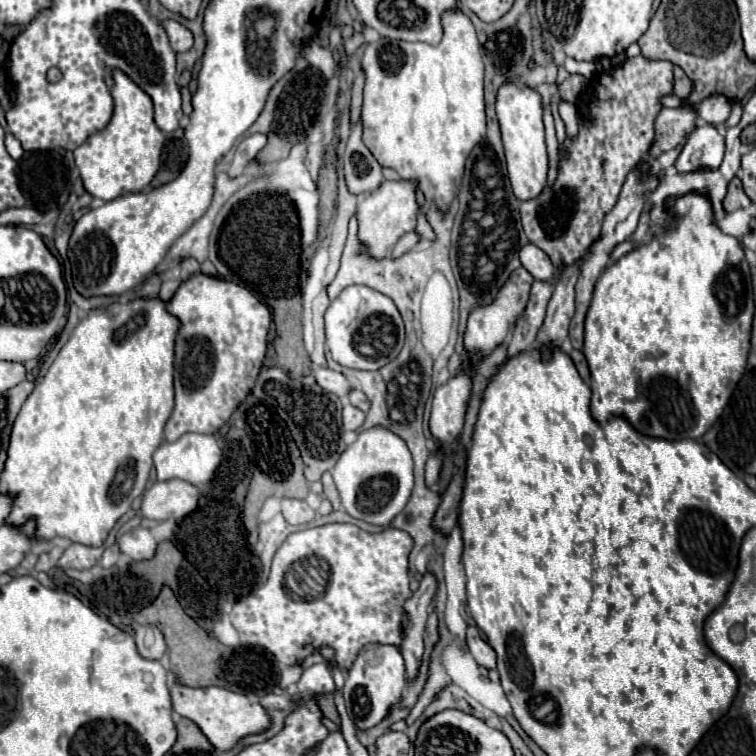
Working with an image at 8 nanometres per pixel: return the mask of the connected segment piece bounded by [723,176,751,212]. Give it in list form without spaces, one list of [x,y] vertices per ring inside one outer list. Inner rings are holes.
[[[735,176],[729,184],[729,192],[727,192],[727,198],[723,202],[725,210],[727,212],[733,212],[733,210],[739,210],[739,208],[747,208],[751,204],[749,196],[743,192],[743,186],[741,186],[741,180]]]

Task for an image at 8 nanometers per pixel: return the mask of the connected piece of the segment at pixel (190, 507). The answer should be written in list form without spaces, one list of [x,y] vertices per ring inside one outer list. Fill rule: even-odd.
[[[183,480],[153,482],[141,498],[141,516],[149,520],[185,518],[197,508],[197,488]]]

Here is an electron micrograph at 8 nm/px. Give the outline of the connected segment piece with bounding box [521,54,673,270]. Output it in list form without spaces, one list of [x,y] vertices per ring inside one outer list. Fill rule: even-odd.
[[[641,54],[635,58],[627,58],[621,66],[597,74],[591,82],[587,114],[577,116],[579,132],[575,140],[565,138],[565,142],[559,146],[559,166],[555,184],[545,186],[541,196],[521,202],[521,224],[529,242],[539,246],[551,258],[557,270],[577,262],[579,256],[587,250],[587,246],[599,238],[603,218],[617,204],[625,176],[653,144],[655,118],[663,108],[663,96],[673,96],[673,62],[649,60]]]

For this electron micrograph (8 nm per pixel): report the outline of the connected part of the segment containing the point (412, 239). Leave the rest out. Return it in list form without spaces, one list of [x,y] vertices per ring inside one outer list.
[[[407,232],[407,234],[401,236],[401,240],[395,244],[393,256],[401,256],[401,254],[409,252],[417,242],[419,242],[419,234],[417,234],[417,232]]]

